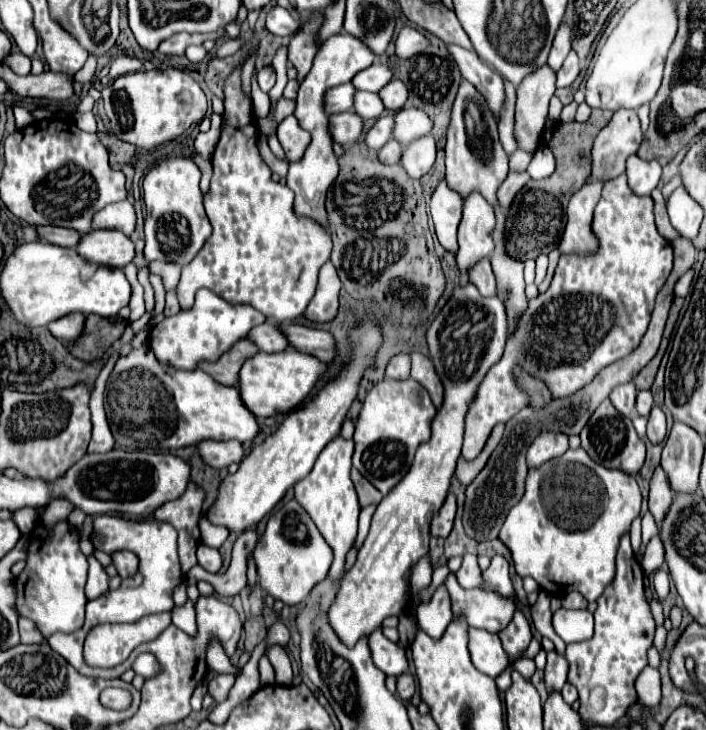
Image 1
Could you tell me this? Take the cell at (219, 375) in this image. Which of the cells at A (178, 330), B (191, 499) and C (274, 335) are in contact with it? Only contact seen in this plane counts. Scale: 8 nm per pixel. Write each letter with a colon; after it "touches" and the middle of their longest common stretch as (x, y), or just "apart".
A: touches (220, 355)
B: apart
C: touches (253, 343)

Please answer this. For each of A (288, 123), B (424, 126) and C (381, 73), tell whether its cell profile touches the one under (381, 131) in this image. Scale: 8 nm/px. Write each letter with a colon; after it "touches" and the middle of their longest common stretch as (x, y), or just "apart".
A: apart
B: touches (392, 125)
C: apart

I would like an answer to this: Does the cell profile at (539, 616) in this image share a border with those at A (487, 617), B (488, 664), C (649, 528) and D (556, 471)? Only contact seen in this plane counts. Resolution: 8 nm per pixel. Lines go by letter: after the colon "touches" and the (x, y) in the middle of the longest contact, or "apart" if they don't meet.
A: apart
B: apart
C: apart
D: touches (546, 592)

